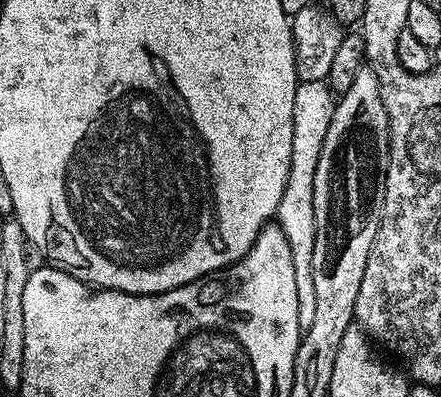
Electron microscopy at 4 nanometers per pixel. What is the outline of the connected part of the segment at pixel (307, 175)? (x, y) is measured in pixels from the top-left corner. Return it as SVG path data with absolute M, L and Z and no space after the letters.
M325 80L320 82L301 82L296 90L296 102L292 106L292 162L288 170L288 182L284 186L284 194L280 198L280 206L276 213L276 223L288 240L288 250L292 250L292 267L296 269L296 302L298 303L298 326L305 330L312 326L312 317L316 314L316 289L312 287L312 250L316 246L316 210L312 210L312 190L314 189L314 179L316 178L316 162L320 162L320 150L324 150L324 138L328 138L328 126L332 126L332 114L336 103L335 93L331 92L329 84Z

